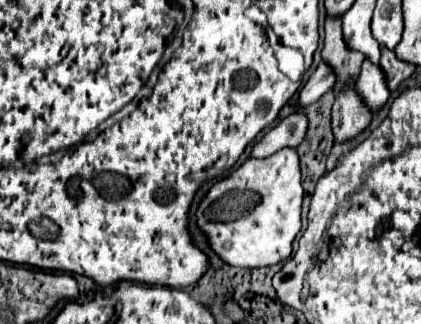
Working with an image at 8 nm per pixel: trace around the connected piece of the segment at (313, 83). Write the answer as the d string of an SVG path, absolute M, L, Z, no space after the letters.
M320 64L316 68L316 72L308 78L308 82L302 86L300 98L298 98L298 108L306 108L306 106L314 104L320 96L324 96L328 92L328 88L332 88L332 68Z

